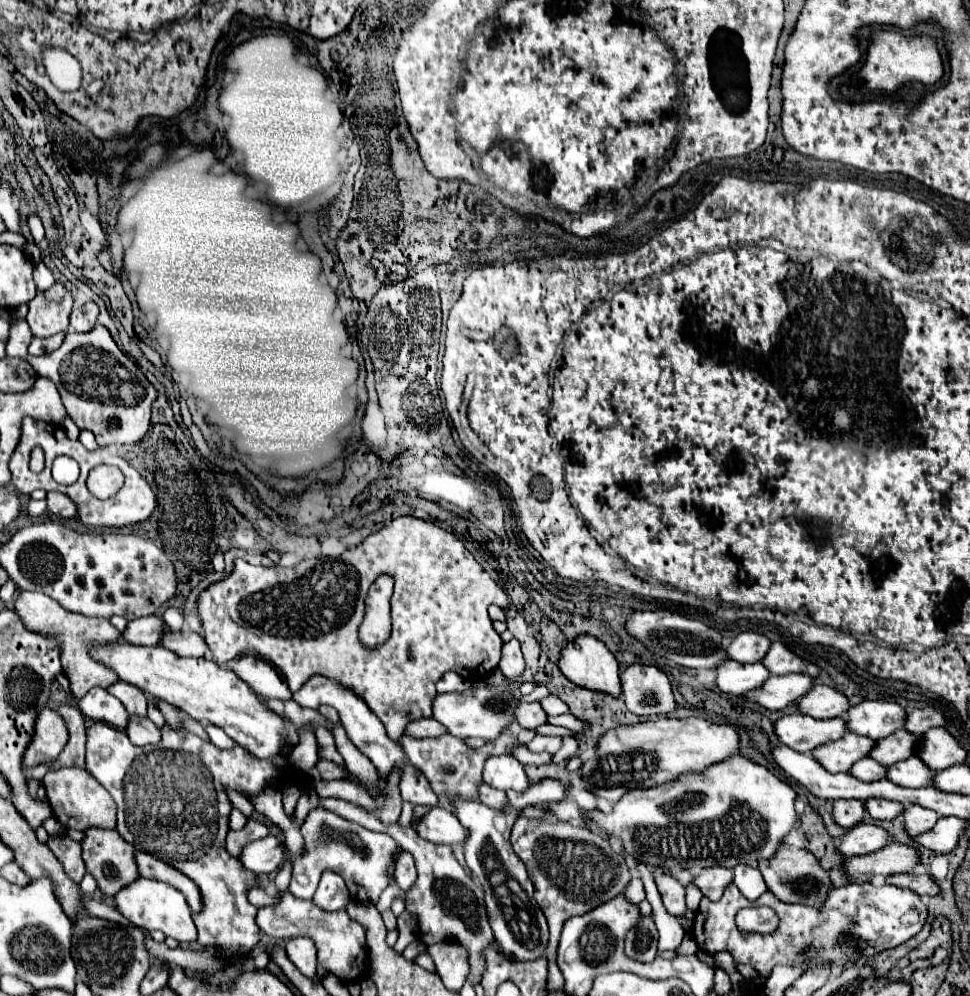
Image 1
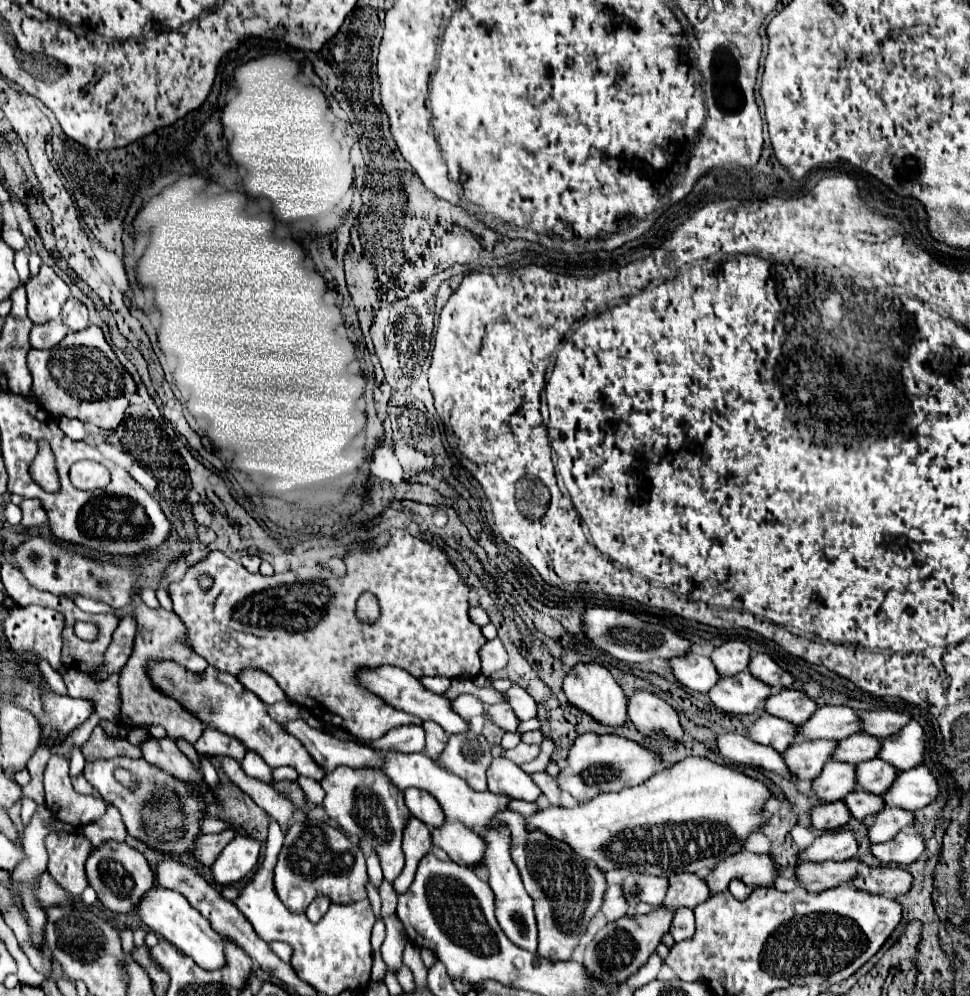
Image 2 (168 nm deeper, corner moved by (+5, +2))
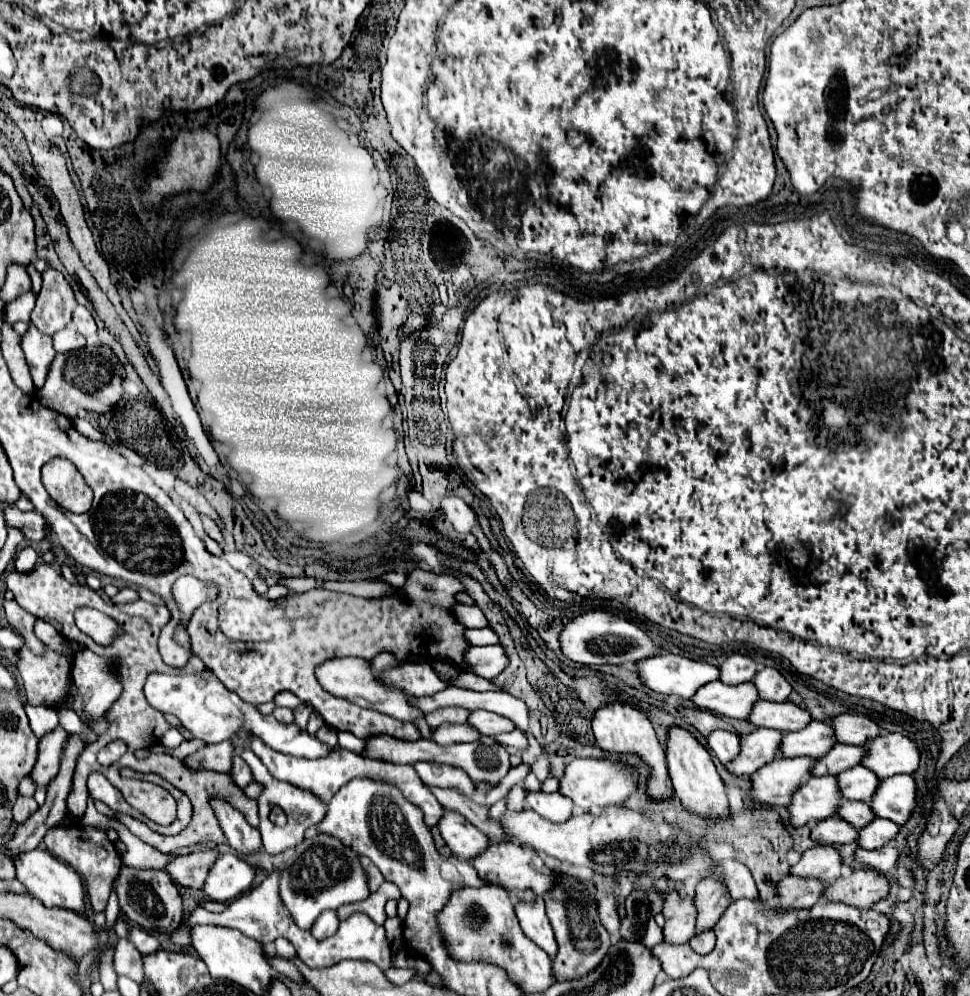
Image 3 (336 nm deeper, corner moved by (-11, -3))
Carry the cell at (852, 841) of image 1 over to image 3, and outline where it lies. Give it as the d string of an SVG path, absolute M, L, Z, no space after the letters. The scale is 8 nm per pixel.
M814 845L804 851L802 859L790 869L792 875L800 877L818 877L822 881L836 881L842 873L842 857L836 847Z

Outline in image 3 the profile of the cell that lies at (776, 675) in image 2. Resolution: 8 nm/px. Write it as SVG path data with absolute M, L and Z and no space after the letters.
M770 665L762 667L752 681L758 687L760 699L766 699L766 701L786 701L788 695L792 693L792 685L782 677L778 669Z

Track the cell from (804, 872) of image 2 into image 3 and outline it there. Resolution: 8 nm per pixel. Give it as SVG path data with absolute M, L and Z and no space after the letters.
M784 877L778 887L776 893L780 897L778 907L782 909L810 909L822 895L822 891L826 889L824 881L816 881L814 877Z

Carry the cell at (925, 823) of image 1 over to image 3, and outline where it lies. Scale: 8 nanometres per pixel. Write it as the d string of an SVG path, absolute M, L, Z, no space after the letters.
M876 817L870 825L860 829L858 845L862 849L880 849L888 845L892 839L896 839L898 833L900 833L900 825L896 825L894 821L884 821L882 817Z

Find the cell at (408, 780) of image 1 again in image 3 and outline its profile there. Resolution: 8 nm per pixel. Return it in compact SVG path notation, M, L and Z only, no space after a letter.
M444 809L444 817L438 821L438 829L452 853L462 859L478 855L490 843L484 833L480 833L470 821L464 821L464 817L452 809Z

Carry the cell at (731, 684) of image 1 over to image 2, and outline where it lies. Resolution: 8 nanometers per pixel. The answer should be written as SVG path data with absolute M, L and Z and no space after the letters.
M688 652L688 656L682 658L670 658L668 666L672 668L674 678L694 692L708 692L708 688L720 680L716 668L712 668L712 660L694 652Z

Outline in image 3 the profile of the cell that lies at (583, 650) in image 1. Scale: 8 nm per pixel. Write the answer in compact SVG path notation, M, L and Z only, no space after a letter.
M606 703L592 717L592 729L596 737L596 745L608 753L638 753L652 769L652 777L648 781L648 793L652 799L668 799L672 797L672 785L668 785L668 769L666 769L666 755L664 749L654 733L652 723L648 717L632 705L622 703Z

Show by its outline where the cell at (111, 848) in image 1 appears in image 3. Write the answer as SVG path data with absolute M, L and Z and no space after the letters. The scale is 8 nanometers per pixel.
M122 865L116 881L114 891L118 897L118 905L124 911L124 915L148 931L174 931L180 925L182 919L182 899L178 895L176 885L164 871L156 869L132 869L128 865Z

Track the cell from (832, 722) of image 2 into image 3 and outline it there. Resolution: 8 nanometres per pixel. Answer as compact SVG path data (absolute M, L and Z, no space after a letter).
M810 721L806 729L784 733L780 743L782 757L814 757L820 759L836 743L836 731L828 721Z

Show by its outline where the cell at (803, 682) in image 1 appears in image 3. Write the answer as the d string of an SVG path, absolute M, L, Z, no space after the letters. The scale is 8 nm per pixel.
M712 681L692 697L696 707L734 719L748 719L748 713L752 713L752 705L758 699L760 695L756 695L756 685L752 685L752 681L732 687L724 685L722 681Z

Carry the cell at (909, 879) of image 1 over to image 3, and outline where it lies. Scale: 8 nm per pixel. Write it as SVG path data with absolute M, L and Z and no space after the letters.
M860 869L850 877L832 881L826 887L824 897L828 897L830 901L842 901L858 909L870 909L890 895L890 887L892 881L886 875L880 875L874 869Z

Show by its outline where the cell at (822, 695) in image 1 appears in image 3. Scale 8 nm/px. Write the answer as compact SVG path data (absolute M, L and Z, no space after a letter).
M764 699L754 705L748 719L758 727L770 727L780 731L800 731L812 721L810 713L804 707L794 705L792 701L772 703Z

